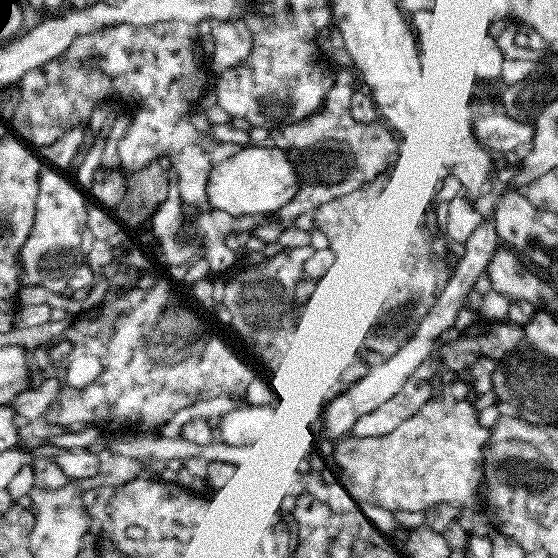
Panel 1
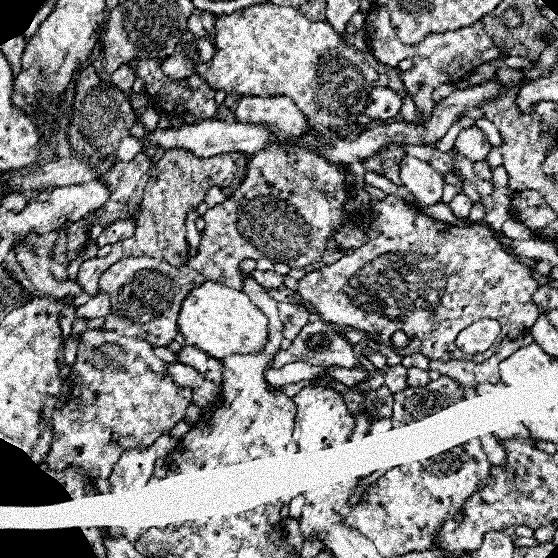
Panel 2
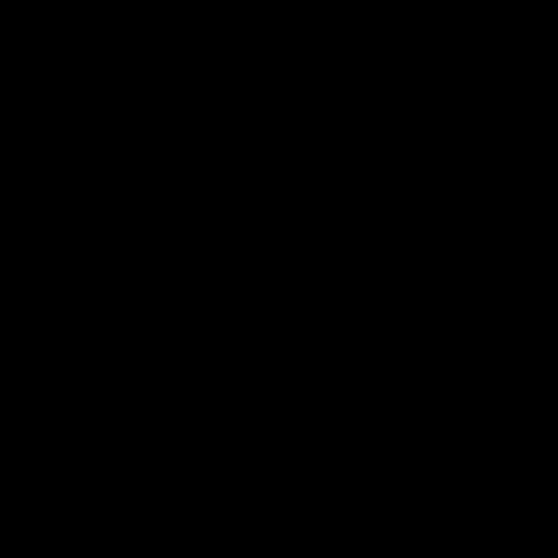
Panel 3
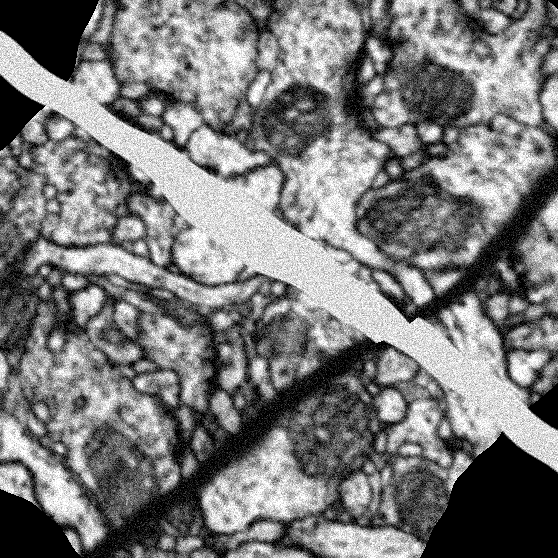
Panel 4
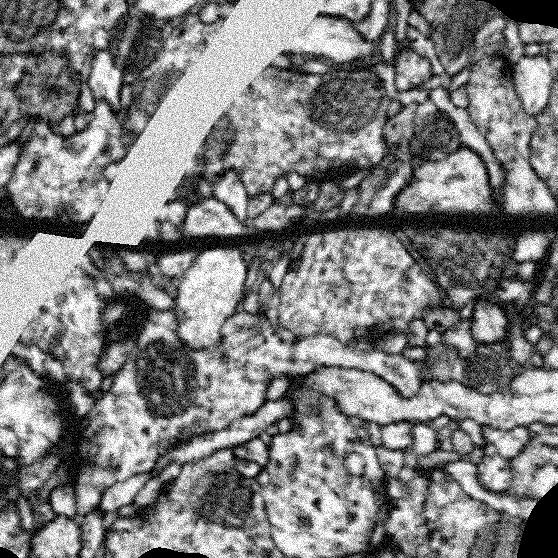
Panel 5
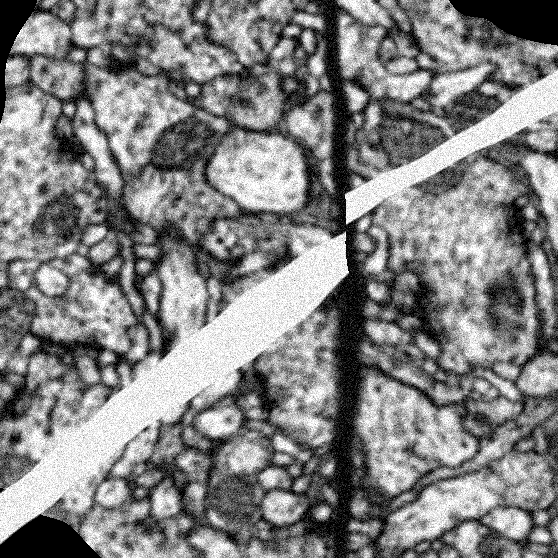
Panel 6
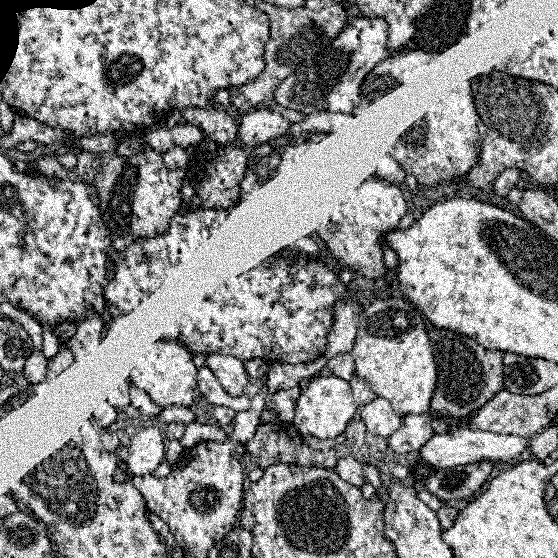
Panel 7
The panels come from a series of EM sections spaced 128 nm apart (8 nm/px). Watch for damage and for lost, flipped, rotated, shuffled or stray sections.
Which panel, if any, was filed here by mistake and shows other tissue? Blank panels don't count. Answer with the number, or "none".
7

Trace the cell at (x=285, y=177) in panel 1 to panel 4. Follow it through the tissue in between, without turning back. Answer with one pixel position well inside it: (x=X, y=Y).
(x=212, y=256)

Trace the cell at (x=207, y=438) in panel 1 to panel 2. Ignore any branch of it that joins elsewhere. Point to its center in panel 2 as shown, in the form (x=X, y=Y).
(x=460, y=205)

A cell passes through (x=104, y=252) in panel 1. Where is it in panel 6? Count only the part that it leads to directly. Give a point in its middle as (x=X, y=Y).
(x=102, y=253)

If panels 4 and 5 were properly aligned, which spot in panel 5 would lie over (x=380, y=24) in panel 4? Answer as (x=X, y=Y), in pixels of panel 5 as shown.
(x=139, y=501)

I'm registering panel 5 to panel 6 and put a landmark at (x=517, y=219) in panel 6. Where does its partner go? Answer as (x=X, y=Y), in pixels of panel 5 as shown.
(x=281, y=76)

